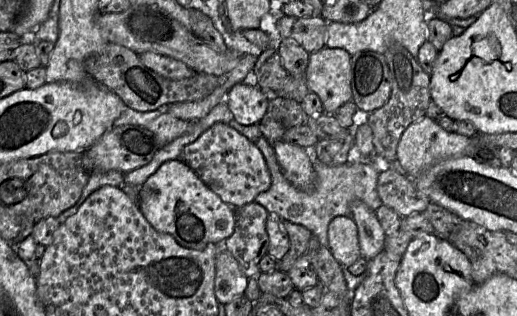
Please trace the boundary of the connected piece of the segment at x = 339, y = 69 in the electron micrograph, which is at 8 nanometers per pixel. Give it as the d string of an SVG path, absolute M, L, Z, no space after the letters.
M328 47L310 53L309 63L304 75L310 91L317 94L321 99L326 114L334 115L340 106L352 101L351 56L344 49Z

